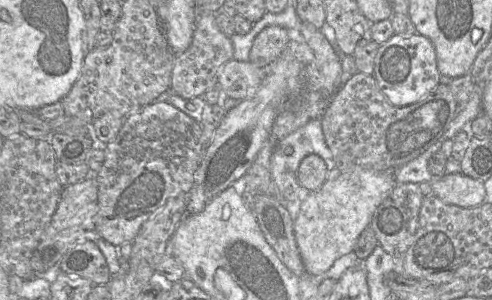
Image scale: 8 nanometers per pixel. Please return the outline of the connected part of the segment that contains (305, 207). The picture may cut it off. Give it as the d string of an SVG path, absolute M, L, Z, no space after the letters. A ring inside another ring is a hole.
M334 168L330 174L327 171L326 181L318 190L308 193L294 218L295 239L306 271L312 276L320 276L337 259L353 252L376 208L396 185L395 171L366 168L344 172Z

